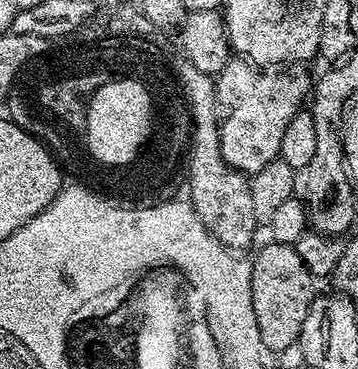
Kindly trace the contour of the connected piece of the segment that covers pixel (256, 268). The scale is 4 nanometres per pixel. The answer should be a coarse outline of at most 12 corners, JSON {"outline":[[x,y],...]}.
{"outline":[[293,245],[251,259],[262,348],[300,340],[315,278]]}

